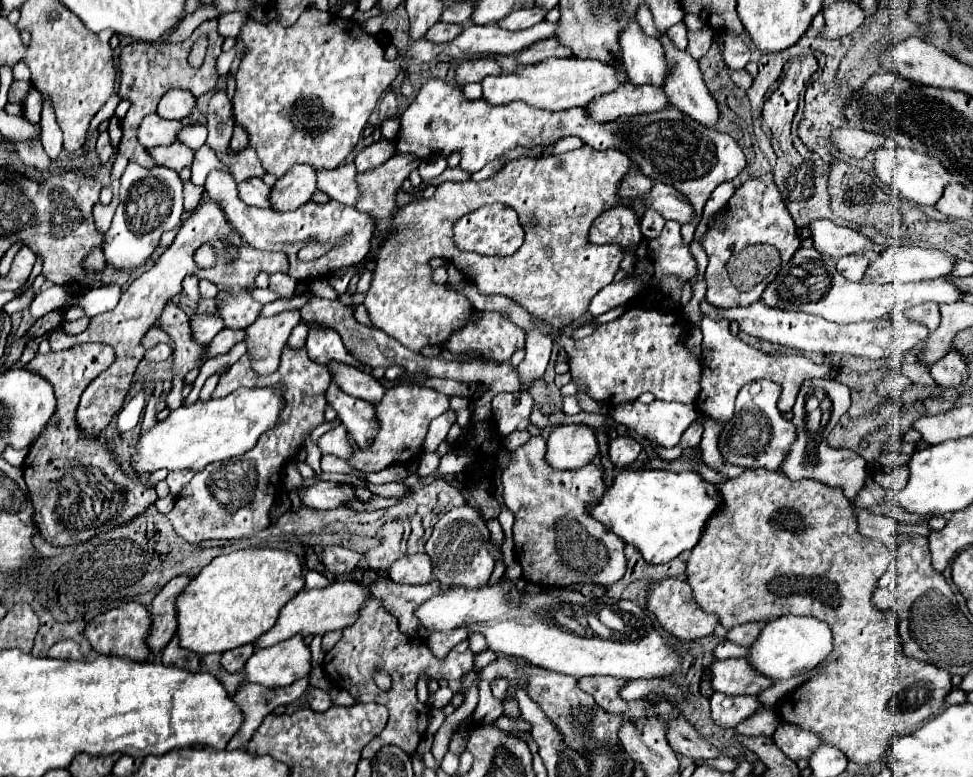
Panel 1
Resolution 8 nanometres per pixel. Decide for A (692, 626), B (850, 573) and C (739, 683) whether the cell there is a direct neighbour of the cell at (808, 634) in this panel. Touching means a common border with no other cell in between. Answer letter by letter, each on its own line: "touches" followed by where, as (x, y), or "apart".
A: apart
B: touches (814, 618)
C: touches (758, 672)

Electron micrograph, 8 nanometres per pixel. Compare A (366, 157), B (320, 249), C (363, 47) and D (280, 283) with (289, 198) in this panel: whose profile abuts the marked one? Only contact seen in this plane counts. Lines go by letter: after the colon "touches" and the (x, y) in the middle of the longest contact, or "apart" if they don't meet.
A: apart
B: apart
C: touches (297, 164)
D: apart

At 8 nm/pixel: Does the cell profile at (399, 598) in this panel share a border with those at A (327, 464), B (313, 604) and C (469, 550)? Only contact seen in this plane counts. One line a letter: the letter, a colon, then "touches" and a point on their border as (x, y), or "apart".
A: apart
B: touches (368, 592)
C: touches (438, 581)

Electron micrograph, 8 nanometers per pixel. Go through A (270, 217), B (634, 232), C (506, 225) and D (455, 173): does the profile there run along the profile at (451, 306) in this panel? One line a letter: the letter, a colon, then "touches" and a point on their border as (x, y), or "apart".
A: touches (374, 220)
B: touches (590, 227)
C: touches (485, 254)
D: touches (452, 180)

